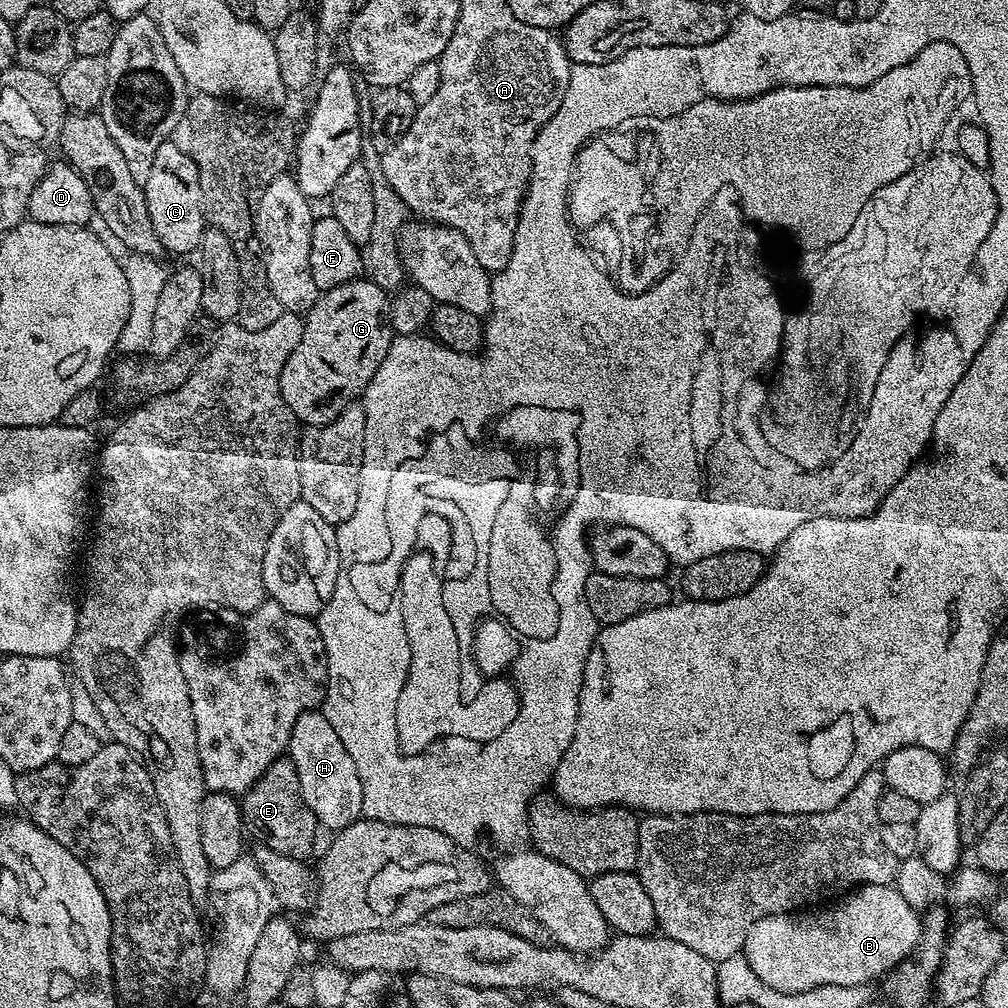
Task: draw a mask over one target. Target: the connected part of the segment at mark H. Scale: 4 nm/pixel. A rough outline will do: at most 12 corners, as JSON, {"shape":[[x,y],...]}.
{"shape":[[323,711],[294,722],[286,756],[317,825],[361,819],[364,787]]}

